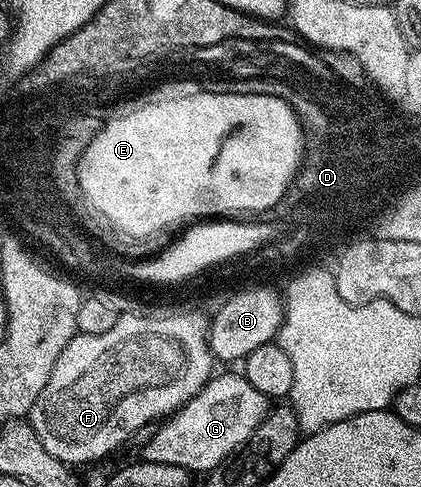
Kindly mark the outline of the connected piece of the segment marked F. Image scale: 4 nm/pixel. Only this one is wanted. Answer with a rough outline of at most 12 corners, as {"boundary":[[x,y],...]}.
{"boundary":[[200,310],[74,335],[27,421],[101,459],[214,374]]}

